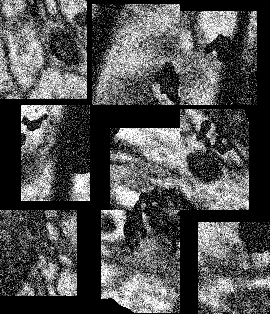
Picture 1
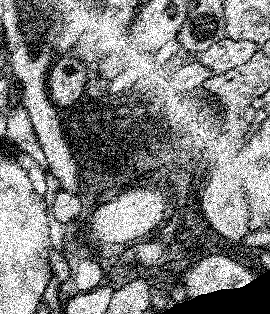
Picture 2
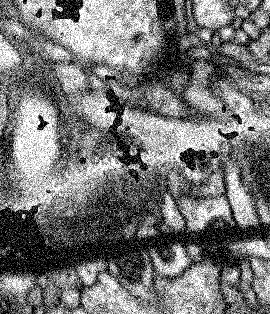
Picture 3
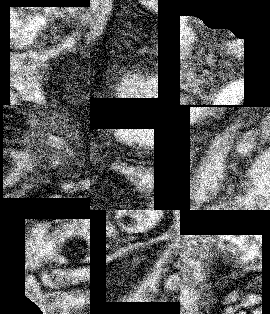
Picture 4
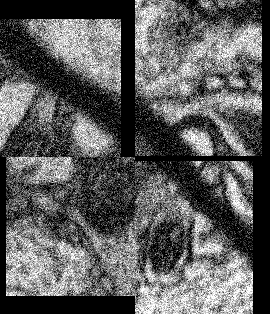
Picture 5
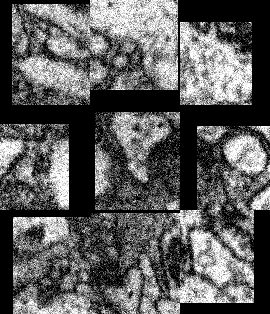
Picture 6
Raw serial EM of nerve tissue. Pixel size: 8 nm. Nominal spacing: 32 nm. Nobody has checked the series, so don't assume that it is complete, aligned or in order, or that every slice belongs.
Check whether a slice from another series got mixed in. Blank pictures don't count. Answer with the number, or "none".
none

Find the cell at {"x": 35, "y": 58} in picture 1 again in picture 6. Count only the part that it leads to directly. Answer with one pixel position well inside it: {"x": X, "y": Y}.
{"x": 148, "y": 310}

